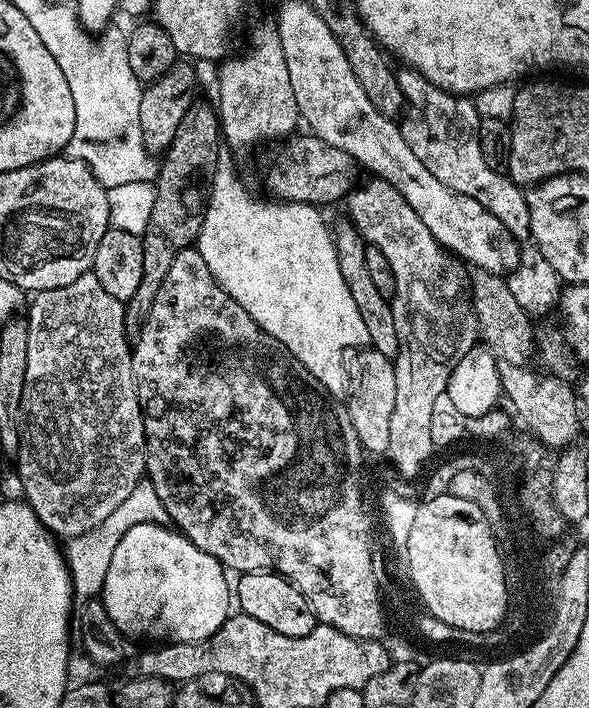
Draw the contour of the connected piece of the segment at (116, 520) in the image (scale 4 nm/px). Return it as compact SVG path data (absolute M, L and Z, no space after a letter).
M147 478L140 480L138 486L134 486L134 490L130 490L128 497L122 501L122 506L114 510L110 518L106 518L106 522L98 522L94 530L81 536L73 536L63 545L64 561L67 562L68 573L72 576L73 597L83 602L99 597L103 593L106 570L110 570L110 558L114 558L114 549L118 542L122 542L122 534L126 534L126 530L131 530L139 524L168 523L166 506L162 506L162 498L158 498L151 480Z

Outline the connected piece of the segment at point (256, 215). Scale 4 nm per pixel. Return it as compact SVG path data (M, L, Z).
M217 171L212 189L208 191L208 207L204 209L204 221L194 246L202 254L210 274L220 283L220 287L226 290L226 294L230 294L230 298L234 298L234 302L238 302L238 306L242 306L242 310L246 310L246 314L250 314L254 323L262 330L266 330L266 334L270 334L276 339L298 362L302 362L302 366L306 366L306 370L310 370L310 374L314 374L314 378L318 378L318 382L327 392L339 393L340 359L343 358L347 348L359 350L365 347L368 344L368 335L366 326L362 323L362 314L358 314L358 306L354 306L354 298L350 298L350 290L346 287L346 278L342 278L342 270L338 270L338 254L332 241L329 221L326 222L320 217L321 209L315 204L289 204L287 202L263 204L262 201L255 200L244 189L243 182L234 173L224 171Z

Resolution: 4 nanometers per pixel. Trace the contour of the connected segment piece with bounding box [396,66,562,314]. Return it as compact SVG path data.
M404 66L396 72L396 78L404 91L406 107L399 121L402 138L414 150L414 155L450 190L463 196L474 198L490 210L502 222L504 232L512 235L520 244L526 244L520 252L520 265L513 276L507 277L514 298L518 298L518 306L528 313L537 314L547 308L557 307L562 291L560 275L542 258L542 250L529 242L528 202L521 185L513 184L503 172L490 170L486 166L486 158L482 158L482 146L478 142L478 130L481 117L476 113L476 105L467 95L447 92L429 82L421 72Z

